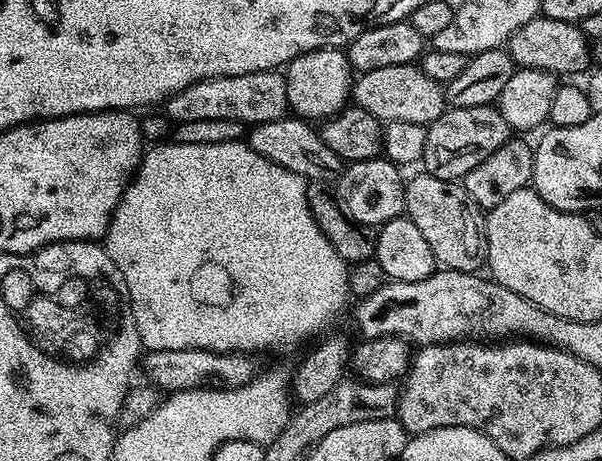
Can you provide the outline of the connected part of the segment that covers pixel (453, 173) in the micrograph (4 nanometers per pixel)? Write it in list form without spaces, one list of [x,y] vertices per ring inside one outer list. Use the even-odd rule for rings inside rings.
[[[494,104],[481,107],[447,107],[436,121],[427,126],[422,168],[437,179],[459,181],[466,173],[473,171],[477,163],[489,159],[497,147],[512,140],[513,130],[505,121],[505,115]]]

